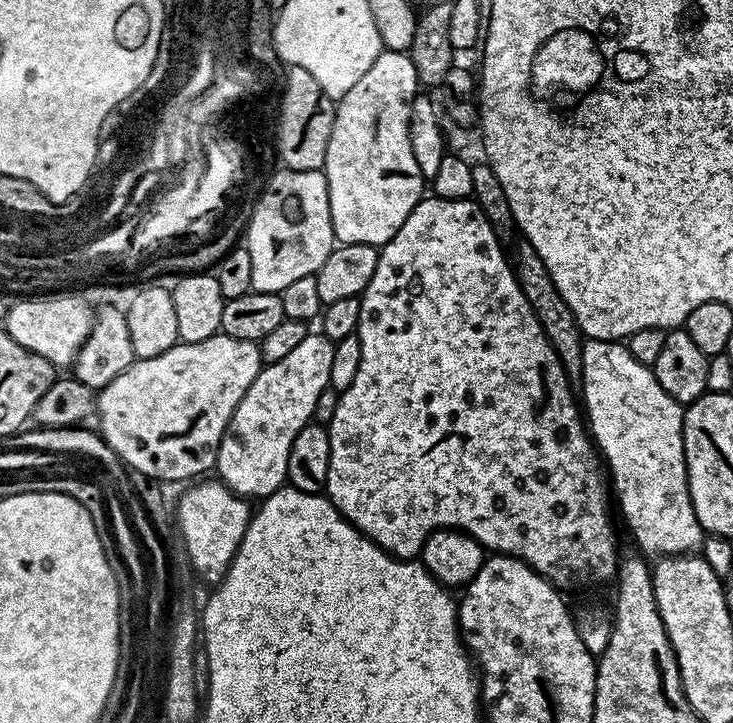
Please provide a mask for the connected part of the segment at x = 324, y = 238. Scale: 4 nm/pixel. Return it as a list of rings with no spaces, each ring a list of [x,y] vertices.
[[[273,171],[267,177],[246,229],[253,292],[281,292],[298,278],[315,276],[337,243],[323,171]]]

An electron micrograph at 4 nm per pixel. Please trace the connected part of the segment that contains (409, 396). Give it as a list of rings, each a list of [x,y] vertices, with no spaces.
[[[422,198],[414,206],[412,213],[402,222],[398,234],[390,238],[388,243],[380,248],[378,258],[378,270],[374,270],[374,278],[366,286],[363,296],[360,297],[362,314],[356,327],[356,334],[362,346],[362,362],[358,362],[358,374],[354,374],[354,382],[346,391],[339,393],[334,418],[327,424],[328,437],[330,438],[330,470],[328,471],[328,487],[326,495],[332,501],[332,505],[338,509],[343,516],[356,527],[364,536],[370,537],[374,543],[382,550],[386,550],[391,556],[398,557],[399,560],[410,560],[419,557],[420,551],[424,548],[424,543],[428,540],[431,532],[438,532],[442,528],[451,528],[472,536],[489,553],[501,556],[517,556],[519,560],[527,562],[531,568],[542,578],[546,578],[558,590],[564,588],[592,588],[595,584],[604,584],[608,579],[615,577],[618,572],[618,555],[616,556],[616,532],[612,529],[612,516],[608,513],[608,500],[610,504],[610,488],[606,483],[605,473],[602,471],[602,464],[599,459],[592,460],[594,456],[594,444],[586,431],[585,421],[582,419],[581,409],[572,401],[573,389],[568,383],[568,375],[564,372],[564,367],[560,365],[560,360],[556,356],[556,351],[550,346],[530,302],[522,294],[522,290],[516,281],[516,274],[512,271],[512,266],[506,252],[500,249],[501,237],[498,235],[491,222],[486,218],[486,214],[480,209],[480,205],[475,199],[467,200],[442,200],[439,198]]]

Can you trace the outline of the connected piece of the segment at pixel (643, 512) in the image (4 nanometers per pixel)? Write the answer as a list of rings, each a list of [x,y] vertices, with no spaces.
[[[585,339],[582,350],[582,382],[582,412],[591,439],[606,465],[614,489],[615,503],[616,500],[620,503],[620,512],[624,515],[637,546],[641,548],[637,549],[648,558],[699,553],[706,533],[694,514],[688,489],[682,405],[670,398],[670,394],[666,394],[662,386],[658,386],[658,378],[649,365],[638,362],[638,358],[634,358],[634,354],[630,354],[623,343],[615,340]]]

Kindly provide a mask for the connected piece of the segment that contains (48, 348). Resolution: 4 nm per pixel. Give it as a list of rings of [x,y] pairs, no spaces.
[[[36,294],[31,298],[20,298],[7,309],[2,327],[26,350],[46,358],[57,369],[73,363],[92,329],[94,308],[80,294]]]

